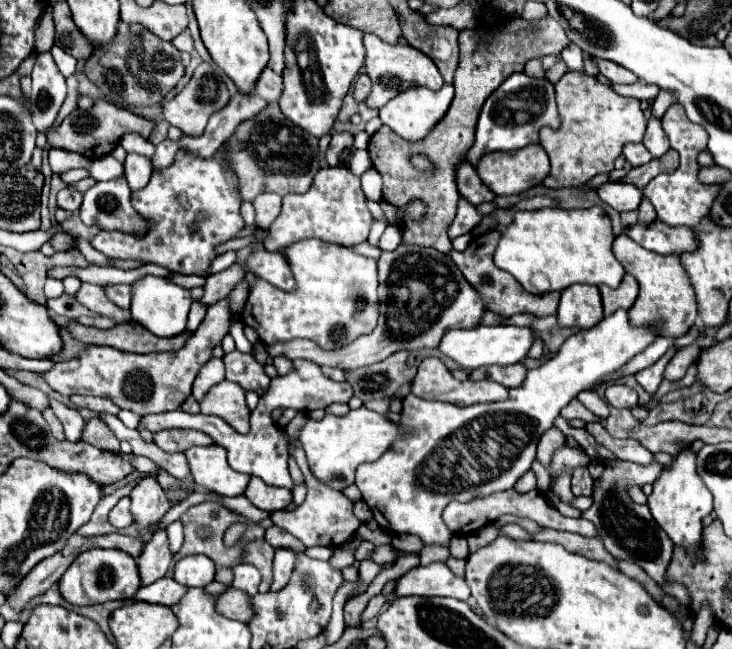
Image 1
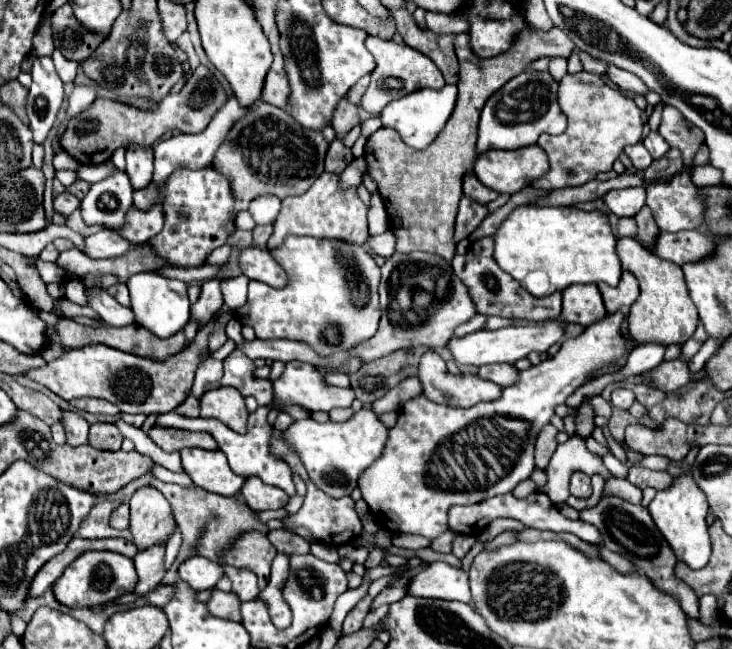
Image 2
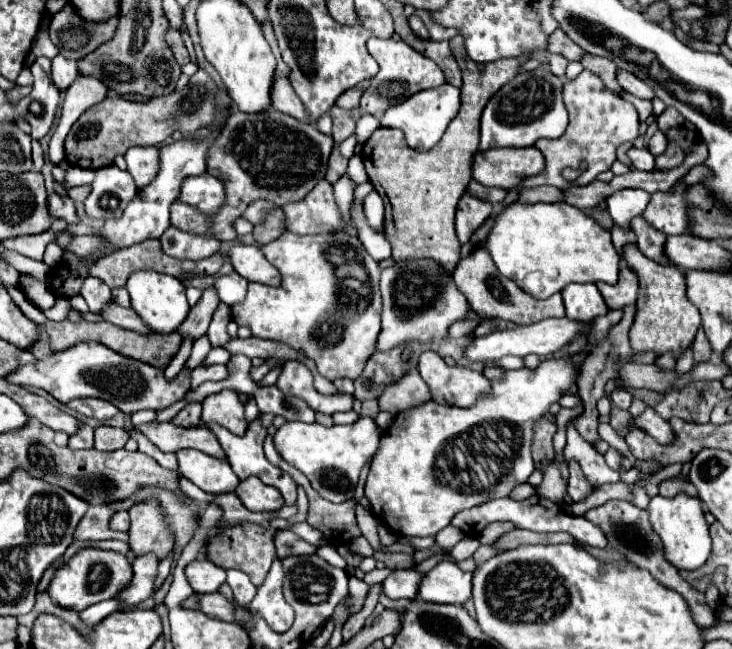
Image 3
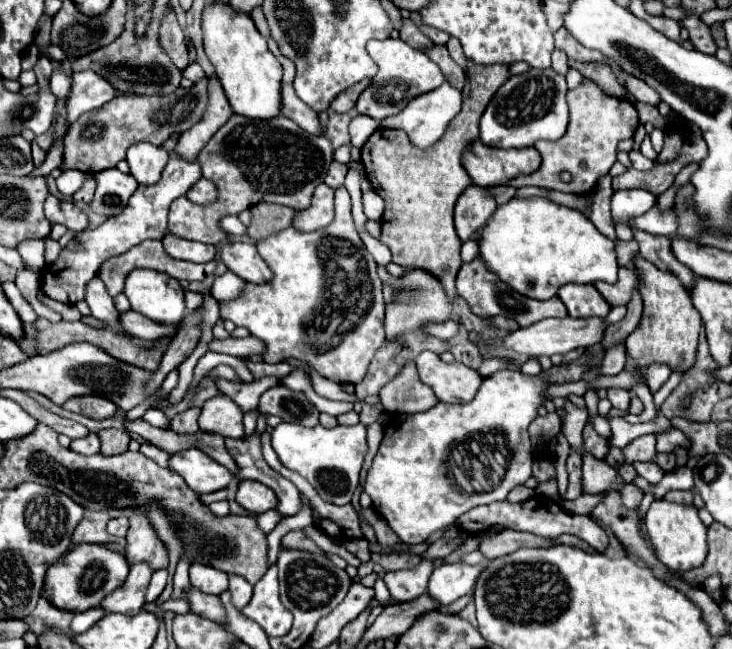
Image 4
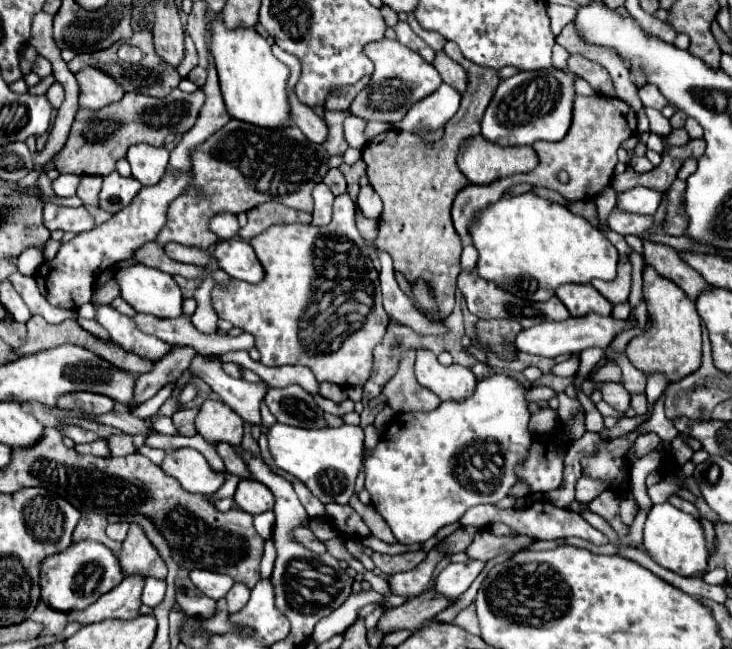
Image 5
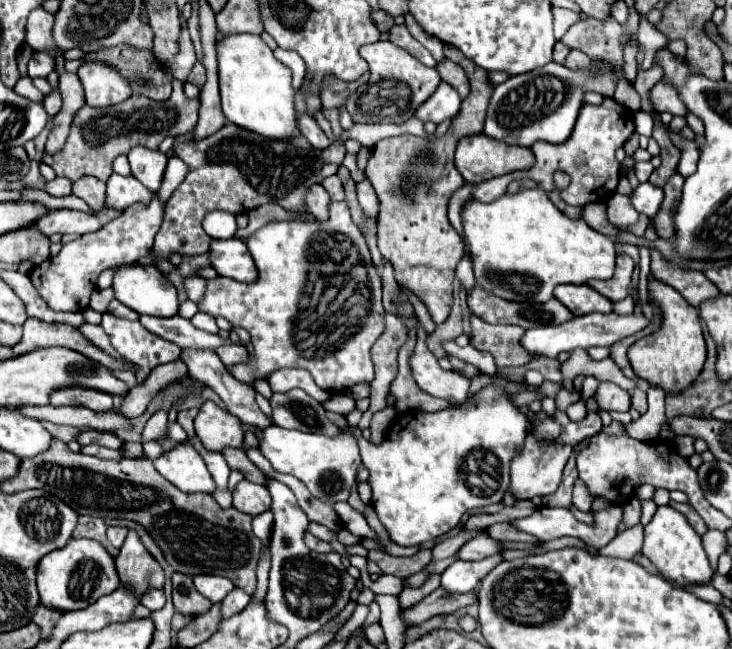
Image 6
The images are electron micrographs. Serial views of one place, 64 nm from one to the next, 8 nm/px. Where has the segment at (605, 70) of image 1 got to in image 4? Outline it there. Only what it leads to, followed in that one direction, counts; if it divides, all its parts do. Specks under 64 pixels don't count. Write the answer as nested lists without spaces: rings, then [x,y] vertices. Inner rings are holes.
[[[626,74],[626,90],[640,102],[648,102],[652,106],[658,106],[660,96],[654,88],[650,88],[646,82],[642,82],[640,78],[634,78],[630,74]]]

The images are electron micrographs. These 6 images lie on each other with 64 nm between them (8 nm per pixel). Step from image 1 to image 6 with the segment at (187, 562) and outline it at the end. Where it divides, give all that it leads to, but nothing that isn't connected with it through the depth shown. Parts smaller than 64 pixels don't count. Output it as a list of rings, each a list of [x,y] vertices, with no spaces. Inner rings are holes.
[[[194,576],[194,586],[202,596],[206,596],[210,602],[222,602],[224,596],[234,588],[232,580],[222,576]]]

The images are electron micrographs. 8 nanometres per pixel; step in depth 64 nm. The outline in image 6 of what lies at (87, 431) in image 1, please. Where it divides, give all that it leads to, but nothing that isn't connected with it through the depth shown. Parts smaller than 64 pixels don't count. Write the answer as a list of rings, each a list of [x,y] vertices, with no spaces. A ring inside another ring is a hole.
[[[124,442],[124,448],[120,448],[120,454],[126,458],[142,458],[142,444],[140,442]]]

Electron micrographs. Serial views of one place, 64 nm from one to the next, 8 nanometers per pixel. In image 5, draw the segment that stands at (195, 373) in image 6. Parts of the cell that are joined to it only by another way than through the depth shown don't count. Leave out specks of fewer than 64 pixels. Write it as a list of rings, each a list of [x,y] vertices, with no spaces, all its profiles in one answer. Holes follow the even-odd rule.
[[[196,354],[192,358],[192,374],[202,378],[218,396],[222,402],[226,402],[228,406],[232,406],[234,412],[238,412],[242,416],[242,420],[252,422],[252,424],[260,424],[260,402],[266,394],[266,390],[270,388],[264,382],[244,382],[244,380],[236,380],[230,378],[224,370],[220,362],[208,362],[206,356]]]

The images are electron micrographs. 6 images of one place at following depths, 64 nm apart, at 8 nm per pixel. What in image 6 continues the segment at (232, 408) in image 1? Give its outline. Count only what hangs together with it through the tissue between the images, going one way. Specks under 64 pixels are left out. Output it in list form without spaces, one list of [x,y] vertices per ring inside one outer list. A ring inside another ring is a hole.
[[[204,402],[196,420],[196,436],[208,450],[220,452],[224,446],[240,448],[244,442],[242,422],[214,402]]]

